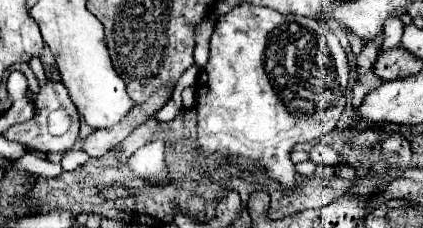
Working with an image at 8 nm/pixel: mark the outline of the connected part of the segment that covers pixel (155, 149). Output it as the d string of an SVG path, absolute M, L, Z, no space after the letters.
M151 140L141 148L137 148L133 156L127 160L127 166L131 168L133 176L141 176L151 184L161 184L161 182L175 184L175 180L169 178L169 172L167 172L163 140Z

